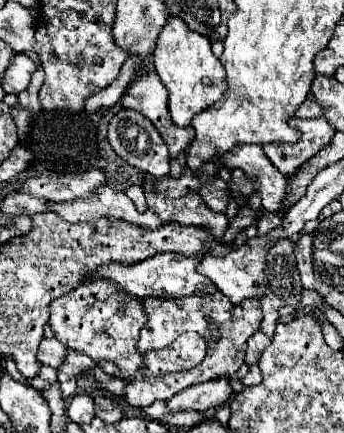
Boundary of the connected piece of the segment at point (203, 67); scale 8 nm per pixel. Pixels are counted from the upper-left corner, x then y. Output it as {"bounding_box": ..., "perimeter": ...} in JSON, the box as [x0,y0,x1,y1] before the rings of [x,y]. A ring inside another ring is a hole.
{"bounding_box":[152,16,226,128],"perimeter":[[[170,16],[164,24],[156,48],[152,52],[154,68],[170,94],[170,116],[180,128],[190,126],[190,120],[222,98],[226,92],[226,74],[220,60],[210,50],[210,40],[198,32],[192,32],[178,16]]]}

